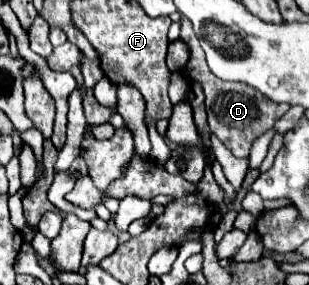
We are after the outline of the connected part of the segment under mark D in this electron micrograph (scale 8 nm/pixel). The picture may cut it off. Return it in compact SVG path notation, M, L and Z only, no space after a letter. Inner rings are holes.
M181 18L181 40L189 46L189 62L185 66L185 74L199 82L205 94L205 106L207 106L207 118L209 118L209 128L211 132L237 156L237 158L247 158L251 144L255 138L259 138L263 132L271 130L273 124L289 110L287 104L275 104L267 100L261 92L255 92L255 88L247 84L237 84L237 82L225 82L219 80L211 70L207 68L203 48L199 44L199 38L195 36L191 22L187 18Z

